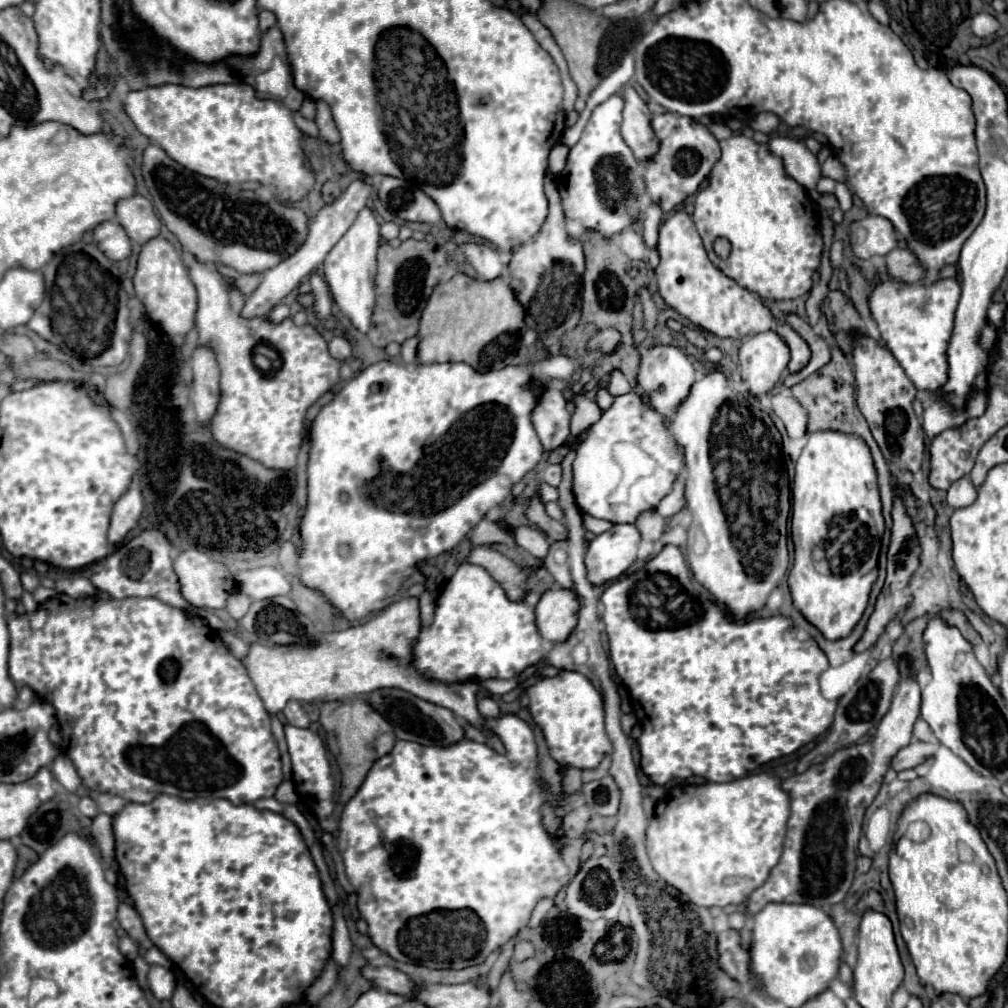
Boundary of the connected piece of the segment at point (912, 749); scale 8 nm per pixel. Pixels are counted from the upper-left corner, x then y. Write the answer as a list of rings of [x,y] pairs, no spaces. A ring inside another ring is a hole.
[[[913,741],[907,747],[903,747],[891,761],[891,767],[895,771],[903,771],[903,769],[913,769],[921,763],[925,763],[927,759],[931,759],[937,753],[937,743],[927,743],[927,741]]]

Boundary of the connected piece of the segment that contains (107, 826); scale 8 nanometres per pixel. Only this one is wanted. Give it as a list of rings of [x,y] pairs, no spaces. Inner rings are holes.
[[[99,813],[93,819],[91,833],[95,837],[95,843],[101,851],[101,855],[105,859],[113,859],[115,857],[115,837],[113,837],[113,829],[111,829],[111,817],[105,813]]]

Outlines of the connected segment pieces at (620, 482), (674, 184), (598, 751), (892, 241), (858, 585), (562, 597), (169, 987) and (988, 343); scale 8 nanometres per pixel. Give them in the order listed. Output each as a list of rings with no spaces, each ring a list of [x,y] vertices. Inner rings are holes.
[[[629,391],[615,397],[613,405],[603,411],[601,419],[587,429],[587,437],[577,445],[577,457],[573,461],[573,493],[581,511],[597,519],[607,519],[611,523],[635,523],[643,511],[655,509],[659,501],[671,493],[673,483],[683,469],[683,451],[669,433],[665,417],[649,403],[649,397]]]
[[[673,113],[653,115],[651,129],[659,139],[659,149],[645,163],[643,179],[651,201],[657,203],[663,209],[663,213],[669,213],[675,205],[679,205],[683,199],[697,191],[699,183],[709,175],[711,167],[721,157],[721,149],[719,141],[713,137],[709,127],[701,125],[691,117],[675,117]]]
[[[561,671],[557,677],[539,679],[527,689],[529,710],[543,733],[551,757],[561,767],[595,769],[605,753],[611,753],[611,743],[605,733],[601,695],[591,681],[575,671]]]
[[[869,215],[861,221],[849,225],[851,247],[861,259],[873,255],[887,255],[897,247],[897,231],[893,223],[885,217]]]
[[[841,431],[809,433],[809,441],[795,465],[791,517],[795,563],[789,573],[789,587],[795,607],[831,641],[847,637],[857,625],[867,607],[871,585],[877,579],[875,567],[885,529],[879,503],[877,471],[867,443]],[[815,547],[833,553],[827,557],[827,573],[813,569],[811,551]]]
[[[549,589],[541,595],[535,607],[535,621],[539,621],[537,629],[541,637],[551,643],[563,643],[569,639],[571,631],[577,625],[579,603],[573,591],[565,589]]]
[[[151,965],[149,973],[147,973],[147,981],[149,981],[149,989],[155,995],[155,999],[163,1001],[163,999],[171,999],[173,989],[175,989],[175,975],[173,971],[161,967],[161,965]]]
[[[987,323],[985,329],[983,329],[983,333],[981,333],[981,345],[983,345],[983,349],[989,351],[995,345],[995,341],[997,341],[997,327],[993,323]]]

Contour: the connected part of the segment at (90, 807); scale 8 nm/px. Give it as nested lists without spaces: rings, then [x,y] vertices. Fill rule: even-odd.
[[[83,797],[83,799],[81,799],[81,803],[79,803],[79,809],[81,809],[81,813],[83,813],[85,817],[91,817],[91,819],[99,813],[97,803],[95,803],[91,797]]]

